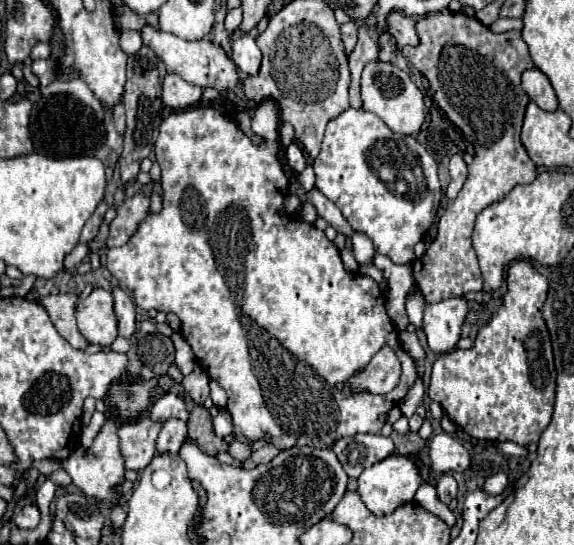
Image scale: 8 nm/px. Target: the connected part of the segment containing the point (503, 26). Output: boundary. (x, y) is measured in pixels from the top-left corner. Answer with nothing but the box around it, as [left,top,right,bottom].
[492,18,522,32]

